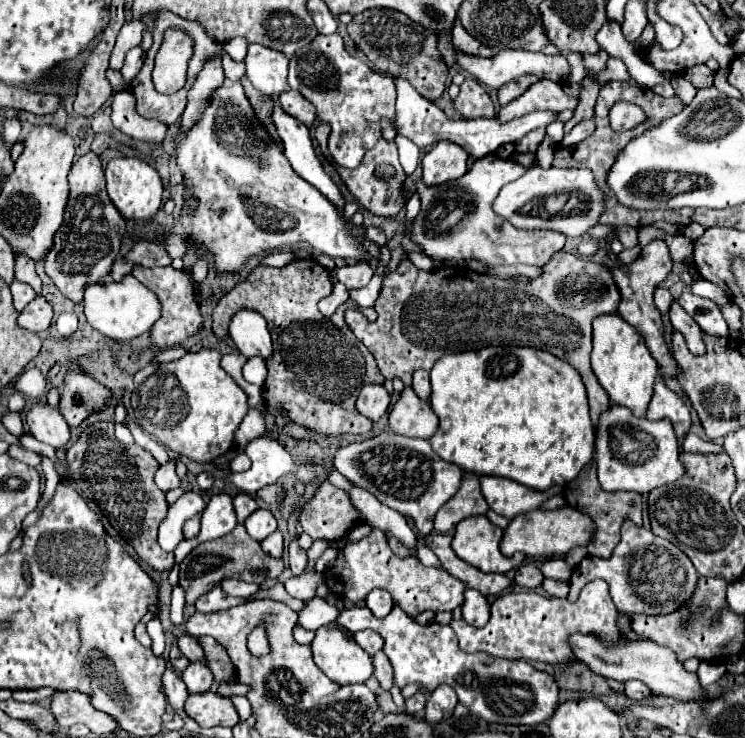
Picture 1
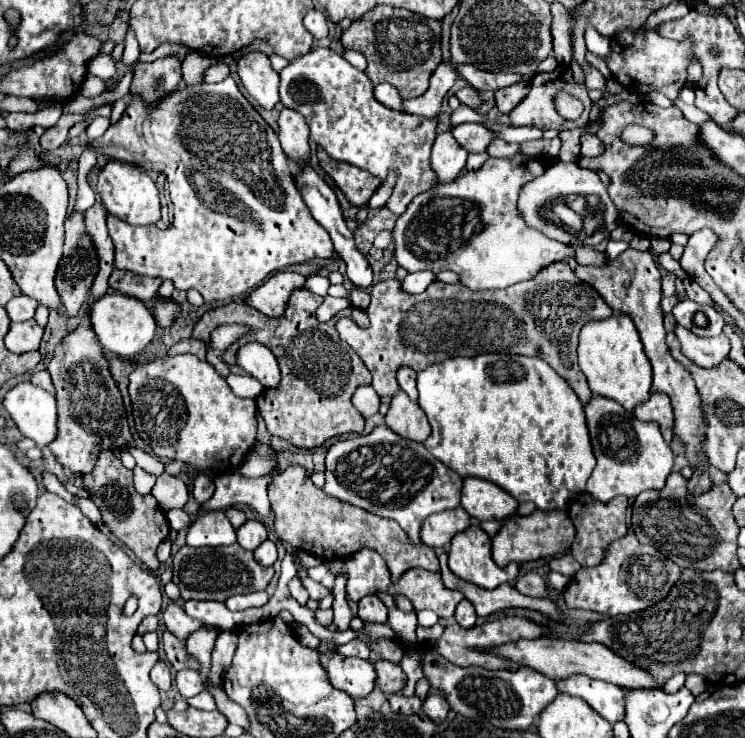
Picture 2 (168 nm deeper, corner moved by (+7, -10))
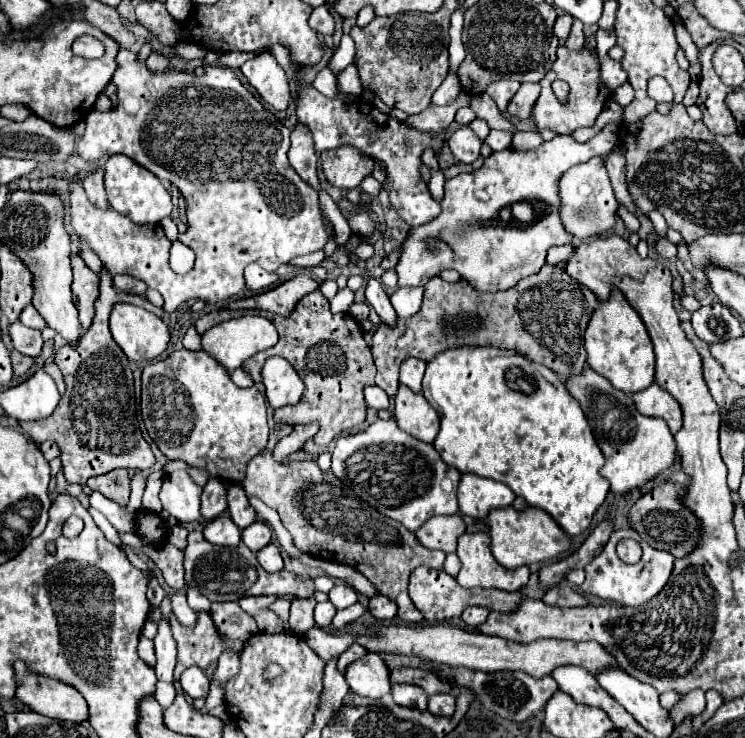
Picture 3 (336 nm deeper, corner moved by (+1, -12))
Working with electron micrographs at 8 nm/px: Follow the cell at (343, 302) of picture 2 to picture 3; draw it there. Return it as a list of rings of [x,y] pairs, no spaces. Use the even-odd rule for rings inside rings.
[[[350,288],[340,290],[332,300],[330,300],[330,312],[338,314],[338,312],[348,312],[348,308],[354,302],[354,292]]]

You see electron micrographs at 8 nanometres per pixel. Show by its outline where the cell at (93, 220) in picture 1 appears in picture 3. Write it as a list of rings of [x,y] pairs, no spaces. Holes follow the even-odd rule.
[[[78,252],[72,254],[72,270],[74,270],[74,282],[72,282],[72,296],[74,304],[80,312],[82,328],[90,328],[94,318],[94,300],[98,298],[98,274],[92,272]]]

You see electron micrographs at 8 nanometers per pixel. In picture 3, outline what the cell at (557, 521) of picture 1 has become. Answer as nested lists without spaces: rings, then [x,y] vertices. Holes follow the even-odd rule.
[[[500,508],[490,512],[486,524],[490,526],[488,534],[492,538],[492,554],[506,568],[530,566],[542,560],[550,560],[568,552],[572,546],[572,538],[554,522],[550,514],[538,508],[526,508],[522,512],[516,512],[514,508]]]

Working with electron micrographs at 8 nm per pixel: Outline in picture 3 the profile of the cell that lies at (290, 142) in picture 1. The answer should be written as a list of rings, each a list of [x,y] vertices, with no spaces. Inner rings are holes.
[[[368,278],[366,286],[364,286],[364,292],[366,292],[368,304],[378,312],[380,320],[384,320],[386,324],[394,324],[396,322],[396,312],[390,304],[388,294],[384,292],[384,286],[376,278]]]

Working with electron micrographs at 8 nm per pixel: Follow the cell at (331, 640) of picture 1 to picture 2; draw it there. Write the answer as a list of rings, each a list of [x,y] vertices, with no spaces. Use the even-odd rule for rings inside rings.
[[[338,652],[320,656],[322,666],[328,670],[330,684],[352,698],[364,698],[374,690],[376,672],[370,660],[342,658]]]

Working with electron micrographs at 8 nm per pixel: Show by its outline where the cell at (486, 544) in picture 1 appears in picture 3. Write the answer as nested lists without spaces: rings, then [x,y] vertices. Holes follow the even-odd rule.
[[[472,532],[472,534],[462,534],[458,538],[458,558],[462,562],[460,574],[458,574],[458,584],[464,588],[496,588],[496,590],[506,590],[506,592],[516,592],[528,584],[530,570],[528,566],[520,566],[516,570],[506,570],[496,562],[490,550],[490,536],[486,532]]]

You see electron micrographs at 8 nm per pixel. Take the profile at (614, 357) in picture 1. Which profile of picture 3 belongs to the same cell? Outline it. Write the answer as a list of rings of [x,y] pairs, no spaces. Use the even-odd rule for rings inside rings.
[[[614,290],[610,300],[600,302],[598,310],[594,310],[590,326],[584,332],[584,342],[588,352],[588,366],[608,378],[614,388],[626,394],[636,394],[654,382],[654,352],[650,336],[638,312],[626,302],[620,290]]]

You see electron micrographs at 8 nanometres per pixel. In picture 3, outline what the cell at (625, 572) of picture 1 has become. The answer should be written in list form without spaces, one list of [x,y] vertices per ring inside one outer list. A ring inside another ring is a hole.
[[[628,528],[628,530],[616,530],[616,532],[612,532],[612,536],[606,542],[606,546],[602,548],[602,552],[584,568],[586,570],[586,580],[584,580],[584,584],[580,588],[582,588],[584,594],[592,594],[596,598],[610,600],[610,602],[616,602],[620,606],[634,608],[634,606],[642,606],[644,602],[652,600],[668,584],[672,568],[674,568],[674,556],[672,554],[652,548],[632,528]],[[622,538],[634,538],[636,542],[642,544],[642,552],[644,554],[642,554],[640,562],[636,562],[636,564],[630,566],[630,564],[624,564],[616,556],[616,544]]]

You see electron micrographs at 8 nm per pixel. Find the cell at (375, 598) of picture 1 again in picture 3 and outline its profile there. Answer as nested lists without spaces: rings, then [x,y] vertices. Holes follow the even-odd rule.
[[[374,596],[374,598],[370,598],[368,612],[376,620],[392,620],[396,616],[396,604],[386,596]]]

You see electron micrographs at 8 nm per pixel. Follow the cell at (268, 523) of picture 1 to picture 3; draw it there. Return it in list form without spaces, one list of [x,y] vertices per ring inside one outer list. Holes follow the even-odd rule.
[[[254,522],[254,524],[250,524],[248,528],[242,530],[242,542],[244,542],[252,552],[258,552],[258,550],[262,550],[266,544],[270,544],[270,538],[272,538],[272,532],[270,532],[268,524],[264,524],[264,522]]]

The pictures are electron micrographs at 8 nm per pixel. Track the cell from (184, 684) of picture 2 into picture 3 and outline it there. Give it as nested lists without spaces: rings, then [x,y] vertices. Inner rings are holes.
[[[186,668],[186,672],[182,672],[180,676],[180,684],[182,684],[182,690],[192,696],[192,698],[206,698],[208,694],[208,676],[204,670],[200,668]]]

